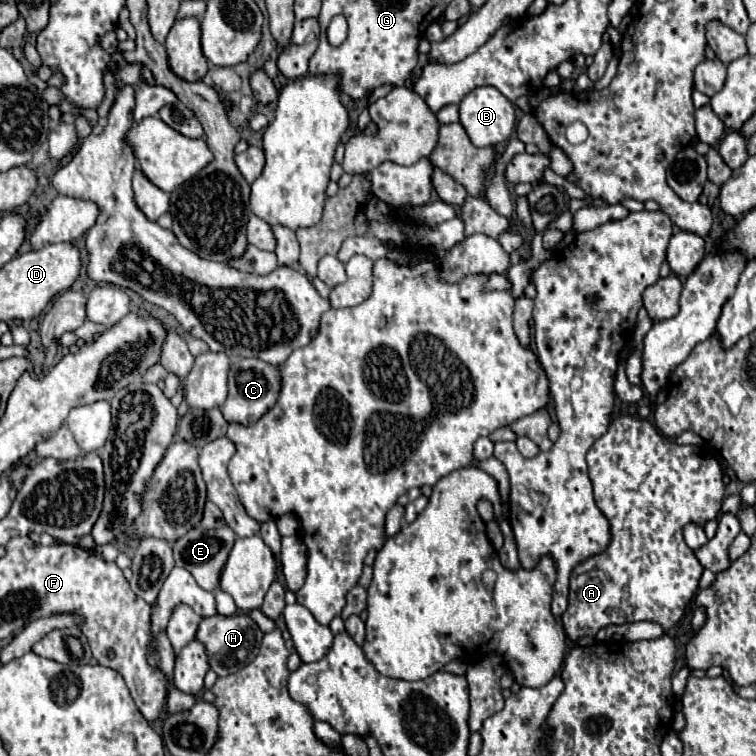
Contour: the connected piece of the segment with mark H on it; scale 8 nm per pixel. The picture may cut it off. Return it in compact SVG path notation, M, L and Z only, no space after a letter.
M235 613L231 617L213 615L213 617L205 617L201 621L195 639L199 639L207 647L211 669L223 677L223 675L231 675L235 671L239 671L241 667L249 665L257 657L259 645L263 639L263 631L245 613Z

